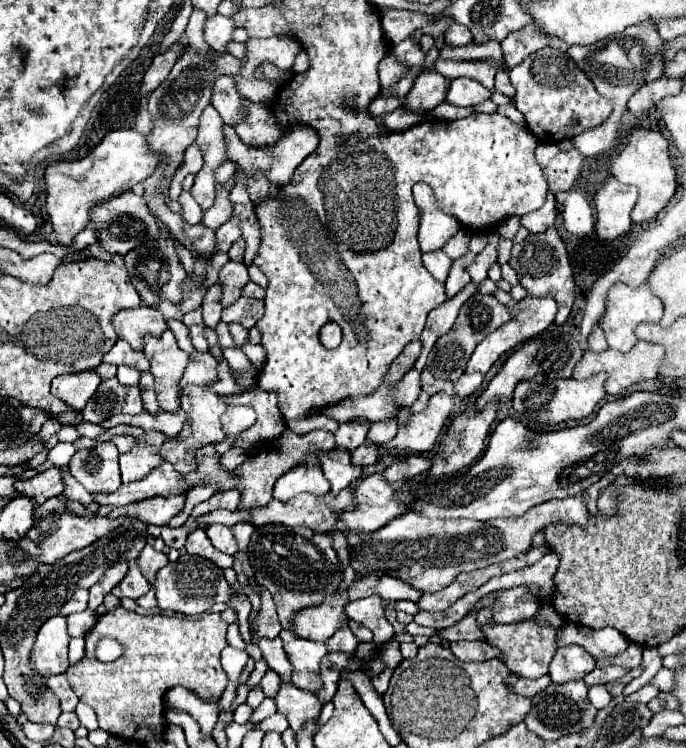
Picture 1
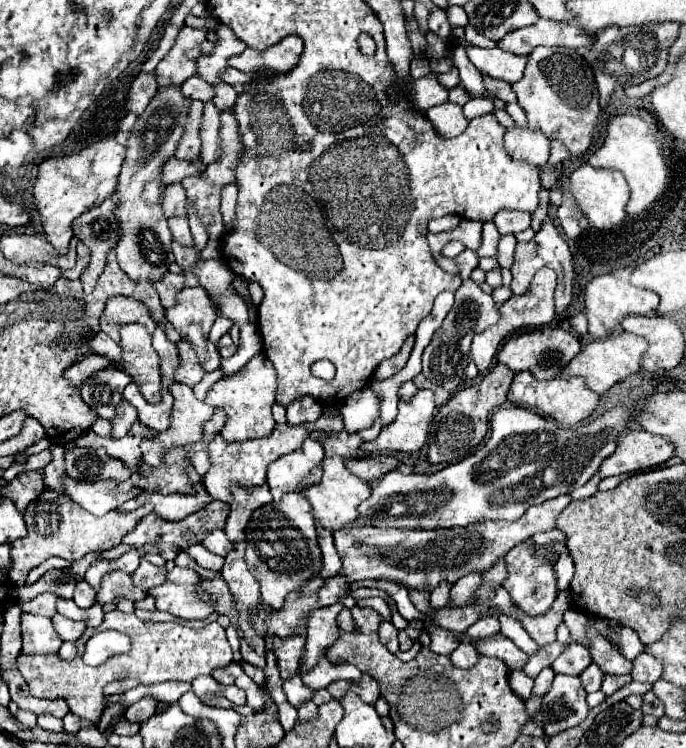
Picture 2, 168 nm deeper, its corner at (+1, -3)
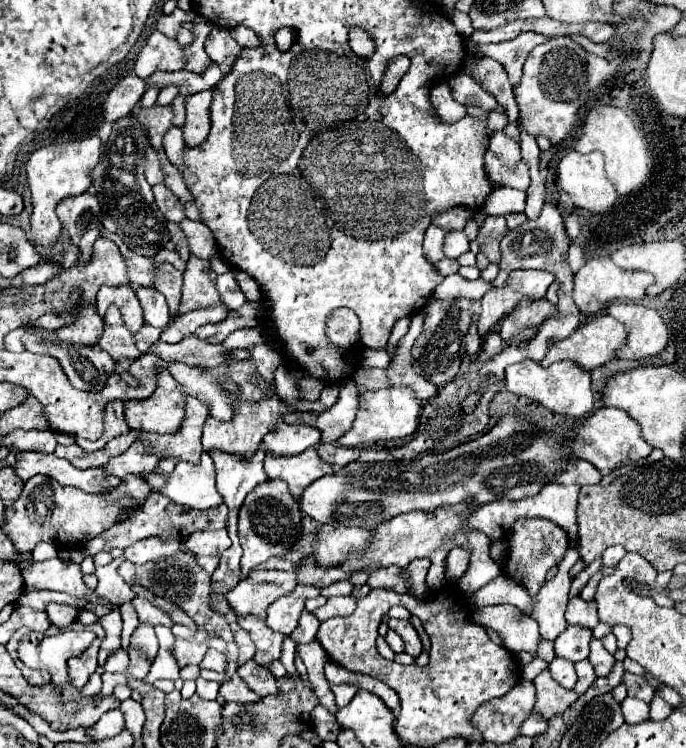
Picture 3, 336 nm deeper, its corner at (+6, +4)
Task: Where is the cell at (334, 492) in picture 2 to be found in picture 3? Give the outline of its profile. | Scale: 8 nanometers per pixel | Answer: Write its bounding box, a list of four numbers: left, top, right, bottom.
[265,448,335,500]

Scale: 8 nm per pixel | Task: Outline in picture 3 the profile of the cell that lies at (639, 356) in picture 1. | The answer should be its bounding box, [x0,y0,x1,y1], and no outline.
[541,314,627,372]

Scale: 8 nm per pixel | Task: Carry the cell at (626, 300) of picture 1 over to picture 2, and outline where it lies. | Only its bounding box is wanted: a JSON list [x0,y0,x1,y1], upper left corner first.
[584,273,660,339]

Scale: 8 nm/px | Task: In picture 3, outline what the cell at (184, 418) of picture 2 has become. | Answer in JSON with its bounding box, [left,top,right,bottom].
[125,370,185,434]

